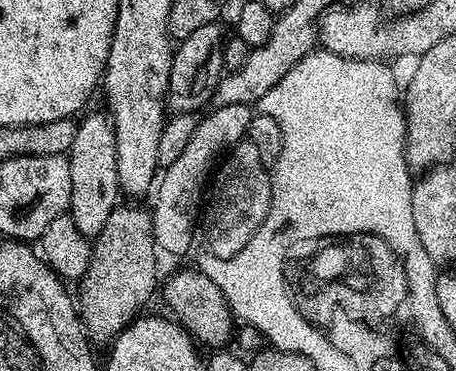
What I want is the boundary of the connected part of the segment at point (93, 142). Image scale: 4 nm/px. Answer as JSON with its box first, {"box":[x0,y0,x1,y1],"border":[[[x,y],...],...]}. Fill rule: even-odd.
{"box":[66,112,120,239],"border":[[[87,112],[78,122],[73,144],[66,156],[70,165],[71,195],[68,214],[84,236],[95,239],[120,198],[117,181],[117,141],[107,112]]]}

